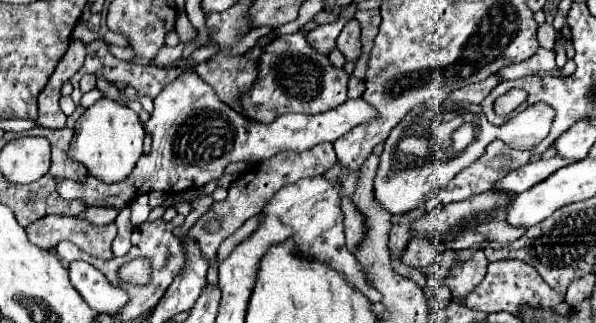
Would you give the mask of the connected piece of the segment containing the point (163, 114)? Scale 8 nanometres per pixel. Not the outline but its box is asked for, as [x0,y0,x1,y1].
[56,72,378,208]

